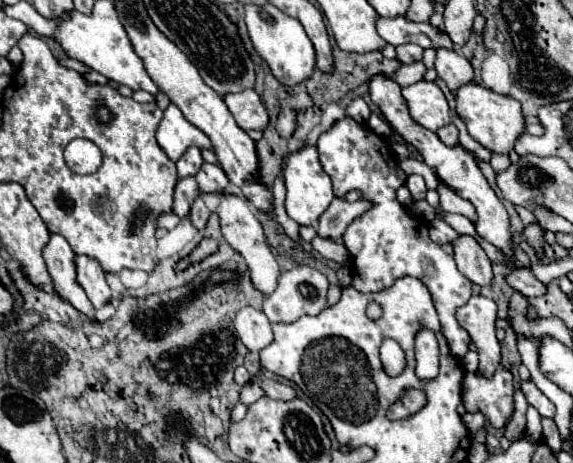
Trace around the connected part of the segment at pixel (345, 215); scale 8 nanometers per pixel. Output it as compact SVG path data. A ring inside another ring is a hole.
M339 197L333 199L333 203L329 205L329 209L319 217L319 223L317 223L317 233L319 237L323 239L333 239L333 241L339 241L343 231L347 229L347 225L359 217L361 213L365 213L367 209L371 207L369 201L355 201L355 203L347 203Z

